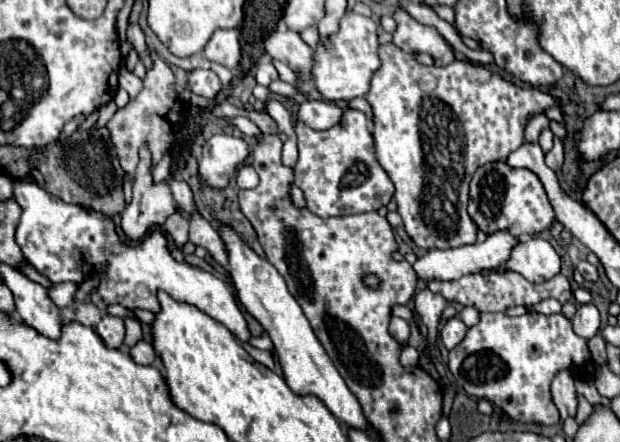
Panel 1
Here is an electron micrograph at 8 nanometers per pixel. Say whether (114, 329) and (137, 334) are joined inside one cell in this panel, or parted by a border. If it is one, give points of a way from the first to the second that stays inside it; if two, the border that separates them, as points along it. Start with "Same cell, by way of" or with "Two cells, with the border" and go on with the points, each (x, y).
Two cells, with the border (123, 318), (126, 327), (126, 335), (123, 347)

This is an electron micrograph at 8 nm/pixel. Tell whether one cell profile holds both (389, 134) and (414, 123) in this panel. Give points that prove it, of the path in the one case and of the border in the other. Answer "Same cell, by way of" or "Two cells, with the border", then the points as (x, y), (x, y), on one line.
Same cell, by way of (397, 131)

